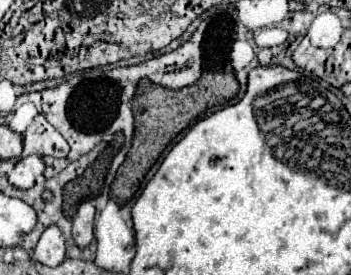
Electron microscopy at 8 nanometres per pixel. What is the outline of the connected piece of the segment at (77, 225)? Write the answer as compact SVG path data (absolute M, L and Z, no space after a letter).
M91 201L81 203L73 217L73 239L77 247L87 247L93 241L93 217L95 217L95 207Z

